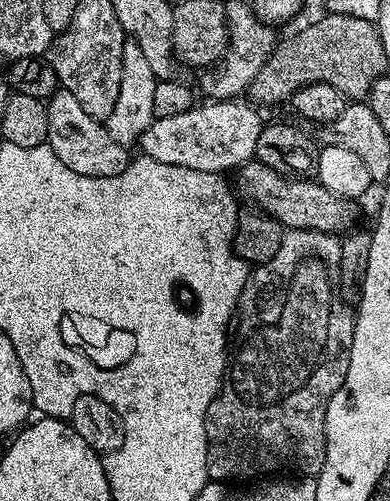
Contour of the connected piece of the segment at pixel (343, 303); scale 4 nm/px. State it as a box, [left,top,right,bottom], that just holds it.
[205,230,355,482]

